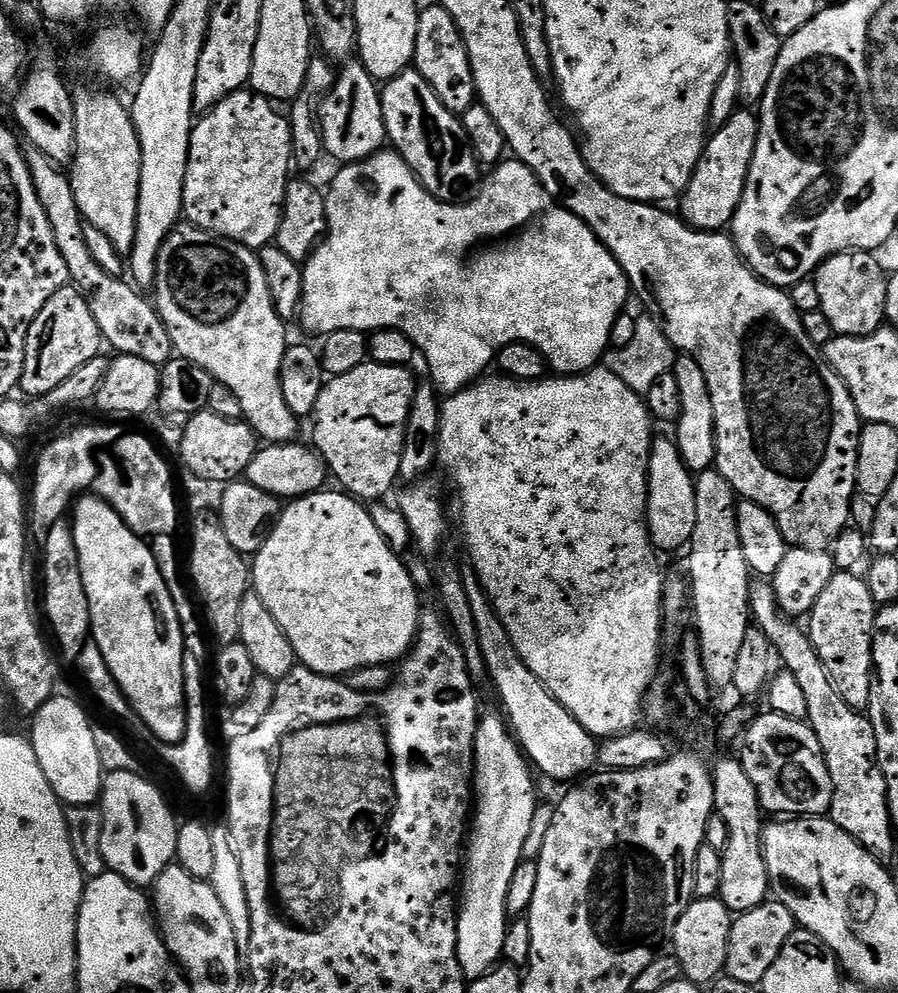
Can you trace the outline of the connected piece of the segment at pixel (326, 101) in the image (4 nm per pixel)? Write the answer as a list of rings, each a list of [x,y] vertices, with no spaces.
[[[348,62],[341,68],[344,69],[339,69],[335,84],[318,104],[320,137],[324,140],[324,152],[327,155],[340,160],[341,165],[357,164],[385,147],[388,131],[384,125],[381,89],[377,81],[359,62]]]

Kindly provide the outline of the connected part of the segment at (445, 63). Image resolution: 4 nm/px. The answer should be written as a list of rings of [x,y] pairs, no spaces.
[[[432,2],[429,8],[420,8],[418,18],[418,38],[416,39],[415,71],[430,82],[434,94],[438,94],[438,102],[446,106],[446,110],[463,114],[470,106],[477,103],[474,76],[470,66],[470,54],[466,50],[466,42],[450,14],[439,3]]]

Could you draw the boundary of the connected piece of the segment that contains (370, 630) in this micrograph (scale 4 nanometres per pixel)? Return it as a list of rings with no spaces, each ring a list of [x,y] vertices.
[[[321,490],[309,496],[299,497],[291,501],[281,511],[272,531],[269,532],[266,538],[266,542],[254,554],[254,559],[251,561],[250,584],[258,594],[258,598],[262,598],[262,602],[266,602],[266,610],[270,610],[270,614],[274,614],[278,626],[282,626],[286,638],[290,638],[290,646],[294,646],[297,661],[303,667],[323,676],[344,678],[347,677],[349,672],[359,668],[378,666],[379,664],[392,666],[403,661],[404,657],[409,655],[412,645],[416,643],[422,605],[420,605],[419,598],[416,597],[416,584],[412,581],[411,574],[404,569],[404,564],[400,561],[401,557],[393,552],[388,540],[382,538],[378,526],[372,520],[371,511],[361,501],[345,494],[343,491],[328,491]]]

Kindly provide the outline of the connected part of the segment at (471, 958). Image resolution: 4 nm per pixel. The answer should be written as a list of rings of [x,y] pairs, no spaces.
[[[481,715],[474,738],[474,819],[466,840],[462,895],[458,900],[458,962],[465,977],[484,976],[501,963],[510,917],[506,894],[510,878],[525,859],[524,847],[536,820],[533,769],[505,717]]]

